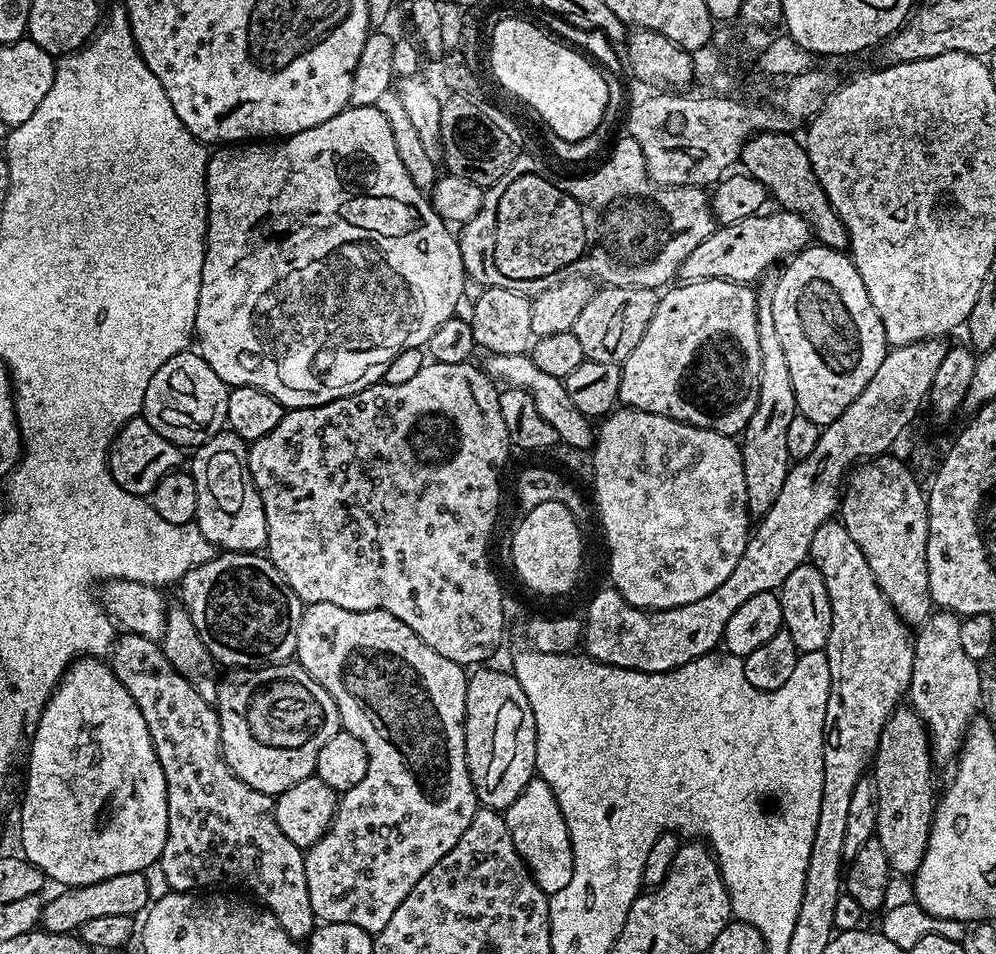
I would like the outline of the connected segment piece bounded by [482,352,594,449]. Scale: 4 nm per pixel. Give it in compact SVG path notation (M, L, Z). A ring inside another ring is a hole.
M487 353L483 357L482 367L484 373L497 385L526 390L534 400L538 414L550 426L554 426L556 438L559 443L591 449L594 444L594 424L587 416L583 416L576 409L574 402L570 402L570 394L564 389L561 377L545 374L534 366L531 355L528 354L494 354Z

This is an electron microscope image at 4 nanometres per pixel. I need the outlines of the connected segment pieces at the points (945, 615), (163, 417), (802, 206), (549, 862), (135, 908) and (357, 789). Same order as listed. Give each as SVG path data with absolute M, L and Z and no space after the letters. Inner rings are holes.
M936 610L919 625L917 632L920 633L914 636L916 657L912 663L907 699L928 729L932 759L937 765L959 757L964 735L977 719L980 708L979 666L966 650L962 650L962 638L958 634L960 622L961 617L955 612Z
M199 351L176 352L174 358L170 358L166 362L166 366L162 366L158 370L158 374L154 374L154 378L150 378L150 386L146 386L144 395L142 415L150 422L150 426L154 426L154 430L158 430L158 434L162 434L162 438L181 446L187 446L187 444L199 446L206 443L210 437L225 431L228 423L229 391L229 385L224 384L222 378L218 378L218 374L214 374L214 370L210 370L208 363L200 357Z
M758 132L744 143L740 151L739 163L744 164L743 171L752 176L768 189L768 195L786 212L798 213L808 223L815 239L828 248L848 248L848 231L834 206L826 198L826 190L818 182L810 166L808 152L795 135L786 132Z
M539 776L533 777L518 799L504 810L504 821L515 849L527 865L535 884L549 896L562 890L573 876L573 850L564 815L549 784Z
M143 872L118 874L114 878L106 878L102 882L94 882L90 886L64 888L51 901L45 903L42 917L42 928L46 932L75 933L83 929L86 922L94 918L106 918L110 914L122 914L135 917L136 912L143 913L149 907L148 887Z
M318 602L307 605L300 613L300 625L298 626L298 642L296 643L295 659L301 668L334 698L336 709L340 715L343 731L354 734L354 738L362 738L368 755L366 766L366 778L354 786L354 790L346 790L339 797L336 805L336 816L332 819L332 827L326 830L318 842L314 842L312 848L304 852L304 865L306 866L306 890L310 890L310 906L313 917L317 921L333 924L334 922L350 922L354 926L362 926L362 930L370 933L378 933L384 929L386 922L394 915L394 910L402 906L406 894L414 890L414 886L442 857L447 854L466 834L466 826L474 818L478 801L476 791L472 785L472 779L468 773L466 762L466 742L464 741L464 711L466 710L466 690L468 689L469 673L465 665L458 662L450 662L450 658L442 658L438 650L430 650L406 622L398 622L394 614L386 614L382 610L366 610L355 612L354 610L342 610L342 606L334 606L330 602Z

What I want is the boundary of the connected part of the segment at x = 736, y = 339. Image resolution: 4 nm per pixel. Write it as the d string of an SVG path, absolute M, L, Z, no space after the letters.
M689 280L677 285L661 295L642 342L622 362L619 403L739 437L758 406L762 374L756 292L729 280Z

